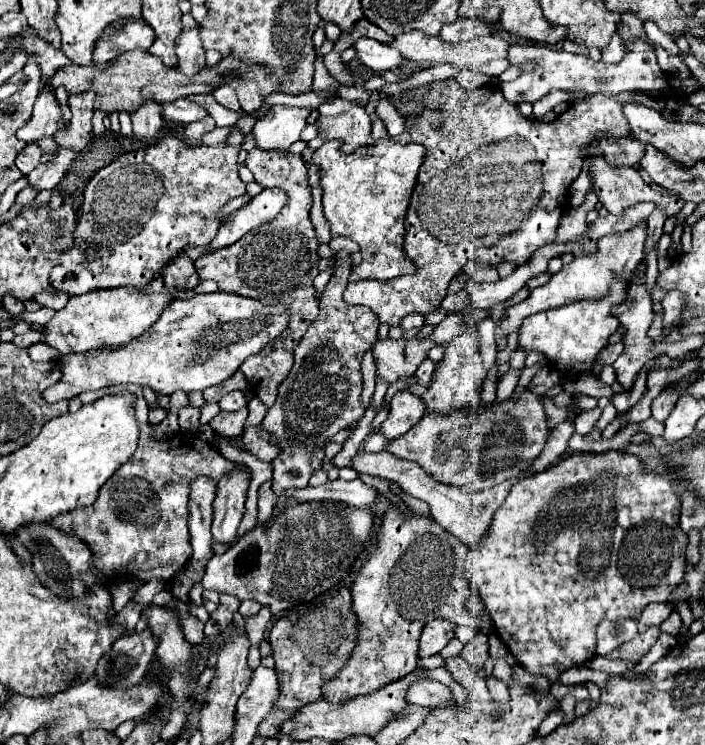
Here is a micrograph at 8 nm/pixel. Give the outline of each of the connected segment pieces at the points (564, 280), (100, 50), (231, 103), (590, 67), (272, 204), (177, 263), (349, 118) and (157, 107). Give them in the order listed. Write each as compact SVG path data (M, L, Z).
M641 222L637 226L633 226L627 232L621 234L611 234L611 236L603 236L597 242L597 252L591 254L581 254L575 256L571 264L563 266L557 274L551 276L551 280L535 290L529 292L529 296L511 306L507 310L507 316L501 324L503 332L509 334L513 330L519 330L523 318L539 312L539 310L549 310L549 308L559 308L565 304L571 304L575 300L583 300L583 298L599 298L599 294L607 294L607 286L611 284L611 278L615 274L623 274L623 278L631 280L631 272L635 270L635 266L643 260L645 254L645 240L647 240L647 222Z
M143 18L113 22L111 26L105 28L103 36L95 44L93 62L97 66L107 68L107 64L123 52L129 52L135 48L149 50L153 40L155 40L155 32Z
M226 84L215 90L213 96L218 103L227 109L237 111L241 108L235 90Z
M535 42L525 44L511 44L509 48L511 62L517 64L521 60L535 60L537 68L533 72L521 74L513 82L501 82L501 92L507 102L521 104L521 102L537 102L551 90L567 90L567 88L583 88L589 92L603 92L603 94L621 94L621 92L645 92L645 94L663 94L669 100L673 94L667 92L669 88L669 74L665 74L653 52L625 52L625 56L617 64L605 64L603 60L595 62L587 54L571 54L571 52L555 52L547 46L539 46Z
M265 188L261 194L251 198L239 210L231 212L219 228L219 234L213 238L211 248L225 248L245 236L249 230L269 224L285 206L289 196L281 188Z
M179 252L171 262L163 266L163 280L167 290L185 290L199 284L199 276L193 268L191 258L185 252Z
M331 98L317 108L319 132L327 138L343 140L343 152L353 152L371 136L371 118L363 104Z
M147 98L135 112L131 112L133 120L133 134L143 142L153 142L159 136L159 130L163 126L161 120L161 104L157 104L153 98Z

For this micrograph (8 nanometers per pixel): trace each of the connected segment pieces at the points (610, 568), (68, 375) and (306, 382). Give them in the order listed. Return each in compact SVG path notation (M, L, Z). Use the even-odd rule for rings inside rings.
M607 450L601 454L575 454L539 474L533 474L533 476L523 478L517 484L513 484L507 498L495 512L481 544L471 550L467 558L471 562L469 572L471 572L475 592L479 594L479 598L483 600L483 604L491 616L495 634L509 648L509 652L513 654L517 664L523 666L533 676L545 676L553 684L553 682L557 682L561 672L565 672L573 666L581 666L581 664L589 662L589 658L595 656L595 626L601 620L605 620L605 618L637 620L647 604L669 600L671 592L675 590L675 586L681 582L681 578L685 574L687 534L679 528L679 512L681 512L681 498L675 494L671 482L663 482L663 478L647 478L647 474L639 476L639 458L633 454L619 454L619 450Z
M215 292L193 298L177 298L159 320L139 338L121 346L103 346L93 352L69 354L61 358L63 378L43 392L47 402L71 400L87 390L107 388L109 384L139 384L161 394L177 390L193 392L215 386L231 378L245 358L261 352L271 340L285 332L289 322L287 304L263 304L239 294Z
M347 250L333 252L333 276L319 300L319 316L295 346L295 364L289 376L279 384L277 400L261 422L263 430L273 436L273 444L281 450L279 456L271 460L271 488L277 500L285 504L291 502L287 490L305 488L313 476L313 452L327 446L331 436L341 428L359 422L365 414L365 406L361 404L361 360L377 340L379 318L365 306L351 306L343 300L351 268L351 254Z

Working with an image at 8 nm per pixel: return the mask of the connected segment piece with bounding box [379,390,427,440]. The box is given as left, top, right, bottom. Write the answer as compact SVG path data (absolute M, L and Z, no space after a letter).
M399 390L391 400L389 418L381 424L379 432L385 434L389 440L395 440L403 436L411 426L415 426L425 416L425 410L427 408L421 396L409 390Z

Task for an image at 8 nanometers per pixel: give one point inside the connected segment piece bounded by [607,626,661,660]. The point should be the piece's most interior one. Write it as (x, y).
(633, 650)

